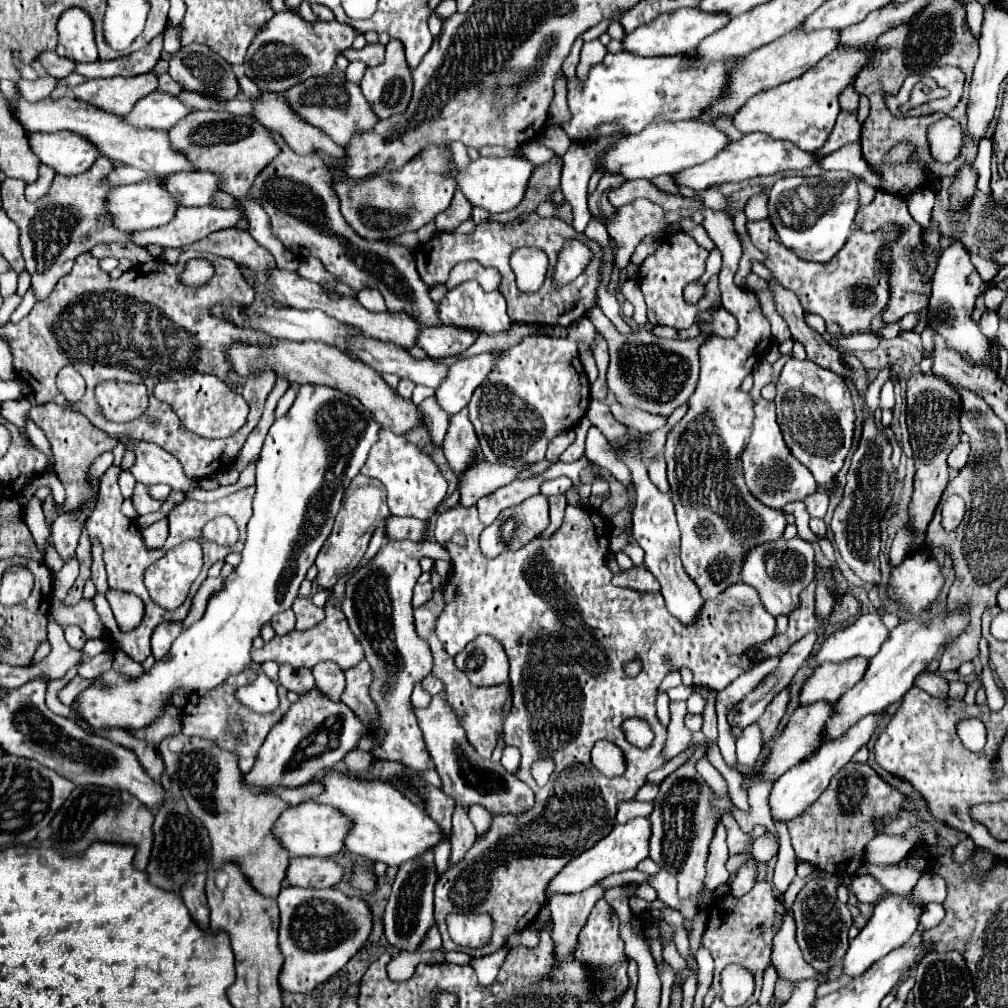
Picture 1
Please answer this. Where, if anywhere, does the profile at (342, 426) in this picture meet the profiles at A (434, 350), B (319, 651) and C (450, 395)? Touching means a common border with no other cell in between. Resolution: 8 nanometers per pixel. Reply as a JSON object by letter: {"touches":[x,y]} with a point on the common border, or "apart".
{"A":"apart","B":{"touches":[251,657]},"C":"apart"}

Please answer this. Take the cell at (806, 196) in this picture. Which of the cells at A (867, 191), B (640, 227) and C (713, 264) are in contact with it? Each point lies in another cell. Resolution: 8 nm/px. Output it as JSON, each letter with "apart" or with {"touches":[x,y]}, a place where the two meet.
{"A":{"touches":[858,193]},"B":"apart","C":"apart"}

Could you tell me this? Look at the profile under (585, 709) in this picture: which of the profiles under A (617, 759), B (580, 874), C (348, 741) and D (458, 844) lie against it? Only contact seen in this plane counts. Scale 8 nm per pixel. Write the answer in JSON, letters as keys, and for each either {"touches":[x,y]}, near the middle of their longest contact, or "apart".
{"A":{"touches":[616,746]},"B":{"touches":[572,859]},"C":"apart","D":{"touches":[531,789]}}

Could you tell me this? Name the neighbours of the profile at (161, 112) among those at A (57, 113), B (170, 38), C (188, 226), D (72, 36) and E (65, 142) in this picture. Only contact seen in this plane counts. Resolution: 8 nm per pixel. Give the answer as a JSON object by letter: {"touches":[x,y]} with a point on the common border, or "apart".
{"A":{"touches":[142,128]},"B":"apart","C":"apart","D":"apart","E":"apart"}

